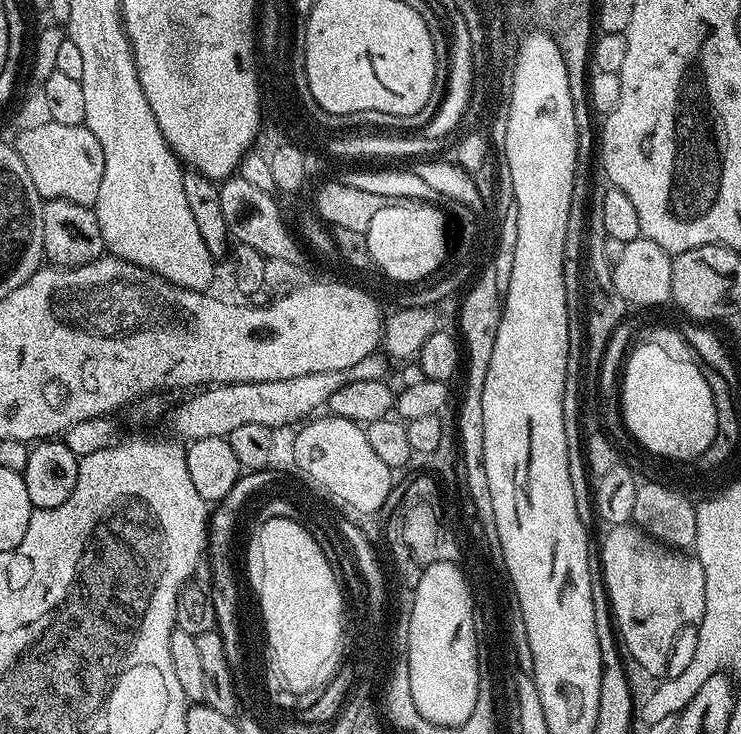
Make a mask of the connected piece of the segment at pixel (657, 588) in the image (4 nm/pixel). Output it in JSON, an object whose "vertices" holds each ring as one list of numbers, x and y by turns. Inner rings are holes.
{"vertices":[[631,522,609,527,607,531,598,560,604,570,610,612,623,647,630,654,635,654,638,662,649,664,654,672,670,676,682,674,682,670,690,666,690,658,694,658,694,646,698,642,698,630,706,610,706,574,700,561,695,555,673,550,652,539]]}

